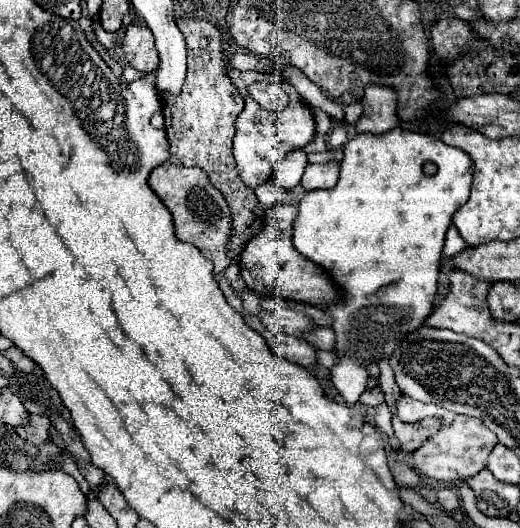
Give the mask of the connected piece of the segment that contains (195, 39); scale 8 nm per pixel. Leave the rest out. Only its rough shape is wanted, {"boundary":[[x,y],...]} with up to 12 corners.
{"boundary":[[179,18],[181,96],[161,98],[171,154],[231,208],[239,260],[259,204],[233,158],[243,98],[213,24]]}

